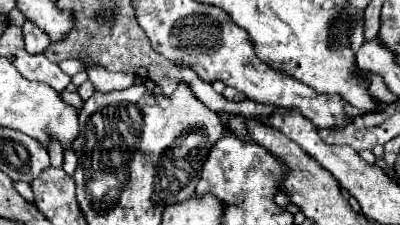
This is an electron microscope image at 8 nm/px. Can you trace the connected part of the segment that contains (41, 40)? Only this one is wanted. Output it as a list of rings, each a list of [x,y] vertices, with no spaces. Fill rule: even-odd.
[[[26,21],[22,25],[22,33],[24,33],[24,43],[26,43],[26,51],[30,55],[42,55],[46,51],[46,47],[50,45],[48,35],[42,29],[36,29],[30,21]]]

